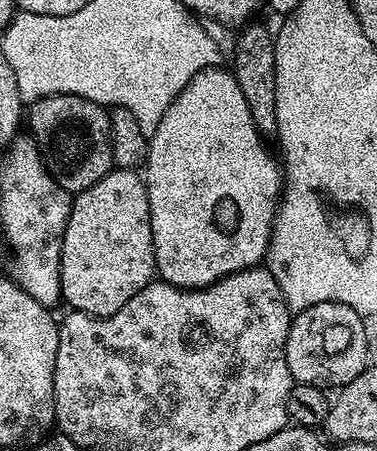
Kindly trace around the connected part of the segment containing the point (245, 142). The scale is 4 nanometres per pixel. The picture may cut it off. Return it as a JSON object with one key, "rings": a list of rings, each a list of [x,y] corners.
{"rings":[[[208,66],[203,72],[195,75],[187,84],[187,88],[183,88],[183,92],[179,92],[179,96],[169,105],[163,120],[159,120],[159,128],[155,128],[155,132],[148,139],[149,152],[143,163],[143,177],[151,212],[151,236],[153,237],[153,251],[157,265],[156,277],[162,282],[184,290],[201,290],[204,286],[210,286],[219,279],[227,277],[228,274],[262,265],[265,262],[265,253],[269,251],[269,237],[273,231],[277,208],[281,204],[283,170],[275,154],[275,159],[273,159],[272,152],[261,143],[264,142],[263,135],[257,130],[255,120],[251,118],[251,108],[247,108],[247,100],[243,100],[243,92],[235,80],[232,69]]]}

